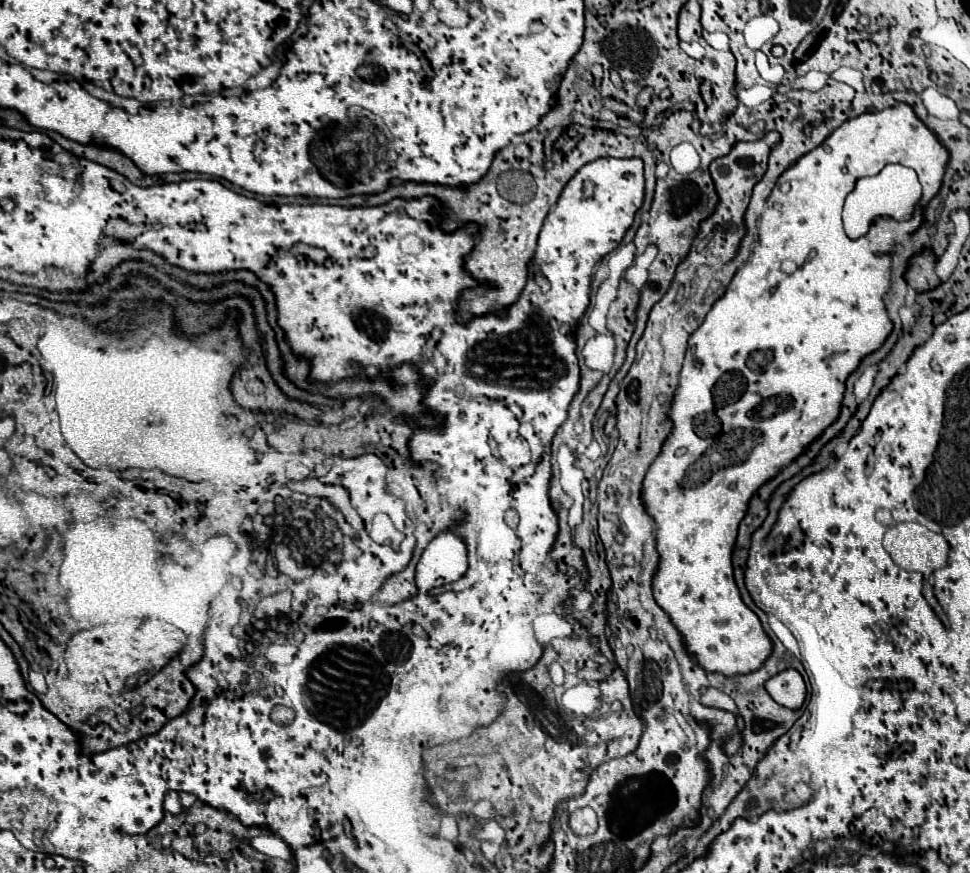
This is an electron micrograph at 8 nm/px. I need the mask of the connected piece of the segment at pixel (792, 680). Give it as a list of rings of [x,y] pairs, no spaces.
[[[793,668],[775,674],[771,680],[767,680],[765,688],[777,704],[791,708],[791,710],[799,710],[807,698],[805,680]]]

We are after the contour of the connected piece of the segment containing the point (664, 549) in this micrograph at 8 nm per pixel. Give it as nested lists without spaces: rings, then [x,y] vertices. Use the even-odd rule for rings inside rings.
[[[897,104],[891,108],[885,108],[881,112],[865,112],[857,118],[847,120],[843,126],[839,126],[821,146],[817,146],[815,150],[811,150],[809,154],[801,156],[797,160],[797,164],[793,164],[791,168],[787,168],[781,178],[777,180],[765,210],[761,214],[761,222],[759,222],[759,244],[753,248],[749,262],[733,276],[727,292],[713,304],[713,308],[709,310],[705,322],[691,334],[689,338],[689,348],[687,348],[687,356],[685,356],[685,364],[681,370],[681,382],[677,388],[677,394],[673,398],[673,406],[669,412],[669,418],[673,420],[673,432],[669,434],[661,454],[657,456],[657,460],[649,466],[647,476],[643,480],[643,502],[647,506],[647,512],[655,518],[655,536],[657,536],[657,550],[659,550],[659,570],[653,578],[653,594],[657,604],[671,616],[671,622],[675,624],[675,628],[681,632],[687,650],[697,658],[697,662],[709,670],[709,672],[719,672],[725,676],[733,676],[733,674],[745,674],[745,672],[753,672],[757,668],[761,668],[767,660],[767,656],[771,656],[773,652],[773,642],[767,636],[767,632],[761,626],[759,616],[745,606],[745,602],[741,600],[739,588],[735,584],[733,578],[733,546],[735,546],[735,532],[739,530],[739,520],[743,520],[743,516],[747,514],[747,500],[751,500],[751,496],[771,478],[775,478],[787,464],[791,464],[793,460],[797,460],[803,452],[807,452],[807,448],[825,432],[825,428],[829,428],[841,414],[841,406],[843,406],[843,394],[845,394],[845,380],[849,378],[851,372],[855,372],[861,364],[861,360],[879,350],[883,346],[883,342],[887,340],[887,336],[893,330],[893,322],[889,320],[887,308],[885,308],[885,296],[891,290],[891,250],[897,244],[897,236],[907,236],[911,232],[915,232],[915,228],[919,228],[919,224],[923,224],[923,210],[917,210],[913,214],[913,218],[909,222],[893,222],[893,220],[883,220],[877,222],[875,226],[871,226],[869,234],[859,238],[859,240],[849,240],[843,232],[841,226],[841,208],[843,208],[843,200],[845,196],[853,190],[853,182],[861,176],[871,176],[877,174],[877,170],[881,170],[885,164],[891,162],[899,162],[903,166],[911,166],[917,174],[919,174],[919,182],[923,186],[923,200],[931,200],[931,196],[935,196],[935,192],[939,192],[939,184],[943,182],[943,168],[947,168],[947,148],[943,148],[943,144],[939,144],[939,138],[935,136],[935,132],[931,132],[931,128],[927,128],[917,114],[913,112],[913,108],[909,104]],[[783,260],[793,260],[797,264],[797,270],[791,274],[781,272],[781,262]],[[693,356],[697,356],[703,366],[695,368],[693,366]]]

